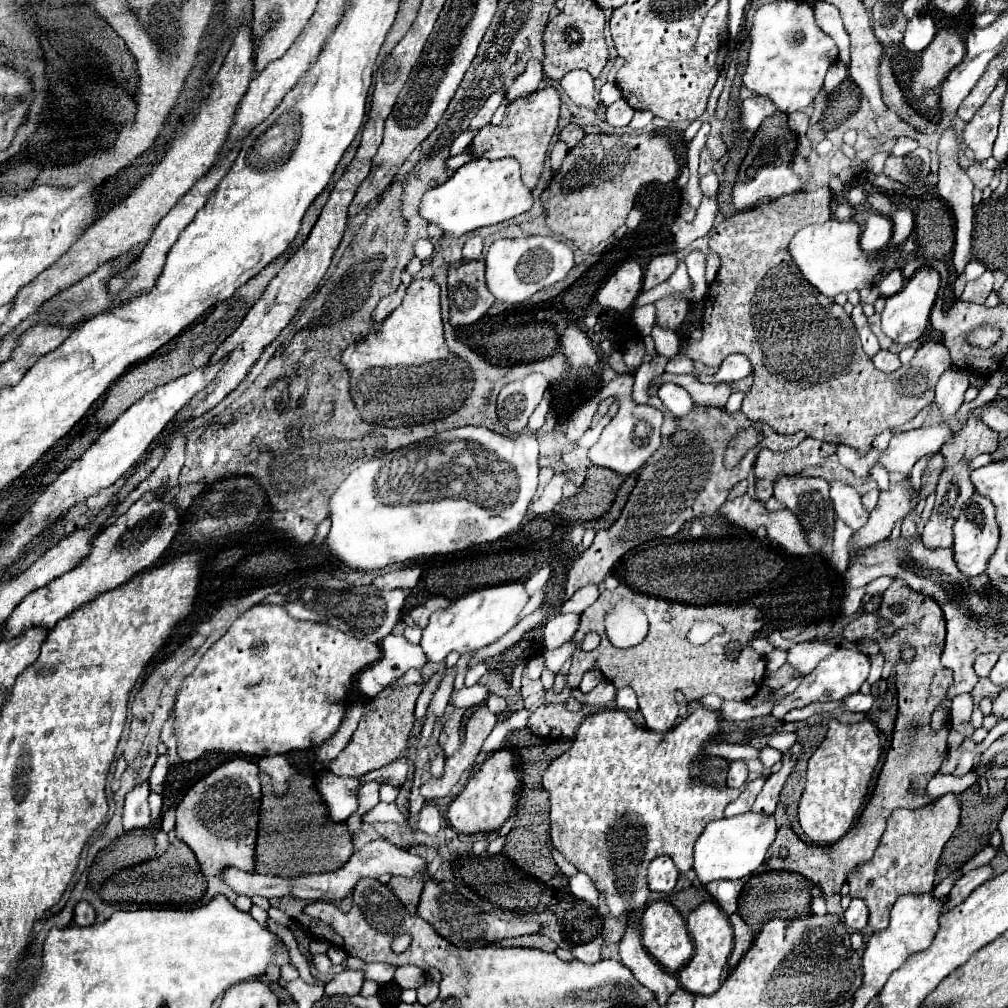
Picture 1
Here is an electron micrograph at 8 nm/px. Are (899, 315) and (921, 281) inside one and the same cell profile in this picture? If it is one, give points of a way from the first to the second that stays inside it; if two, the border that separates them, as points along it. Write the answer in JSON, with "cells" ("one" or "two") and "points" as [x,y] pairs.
{"cells":"one","points":[[917,300]]}

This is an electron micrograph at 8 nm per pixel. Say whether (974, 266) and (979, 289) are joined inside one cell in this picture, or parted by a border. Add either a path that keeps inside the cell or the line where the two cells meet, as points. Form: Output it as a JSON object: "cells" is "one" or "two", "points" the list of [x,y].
{"cells":"two","points":[[968,282],[973,282],[974,280],[980,278],[980,276],[982,276],[982,274],[984,274],[984,272],[986,272],[987,269]]}

